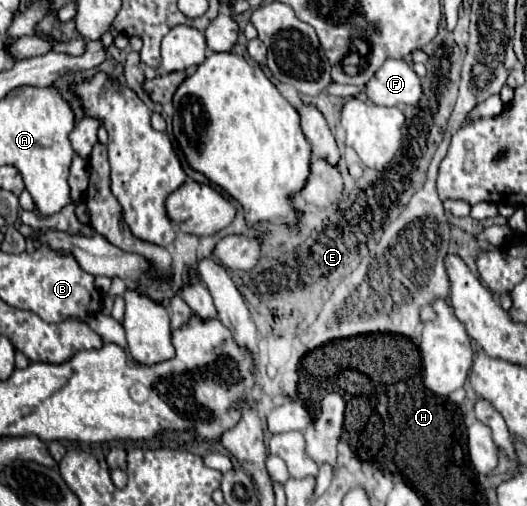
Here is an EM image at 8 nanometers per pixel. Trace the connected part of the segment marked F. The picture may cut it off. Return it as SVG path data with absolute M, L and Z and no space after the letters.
M387 59L367 83L367 97L375 105L417 105L423 97L421 79L403 59Z

